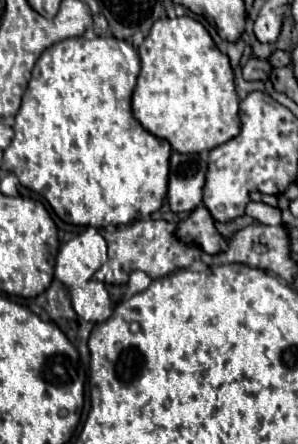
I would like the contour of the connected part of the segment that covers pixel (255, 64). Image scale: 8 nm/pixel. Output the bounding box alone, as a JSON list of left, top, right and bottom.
[243,58,271,80]

